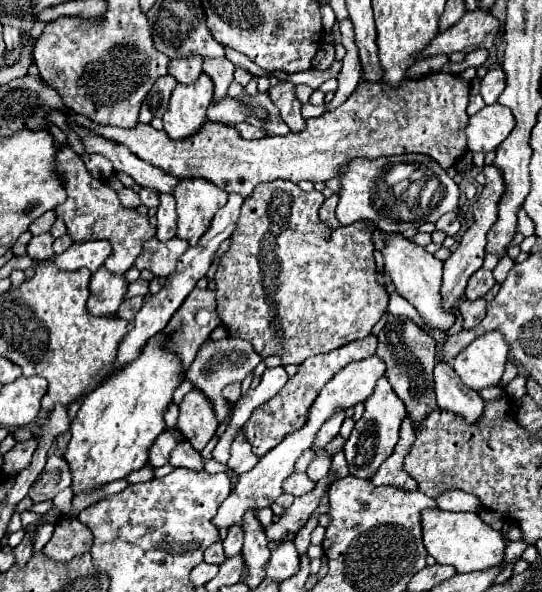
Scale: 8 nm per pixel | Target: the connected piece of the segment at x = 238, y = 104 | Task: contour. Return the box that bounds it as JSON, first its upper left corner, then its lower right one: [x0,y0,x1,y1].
[208,92,290,136]

